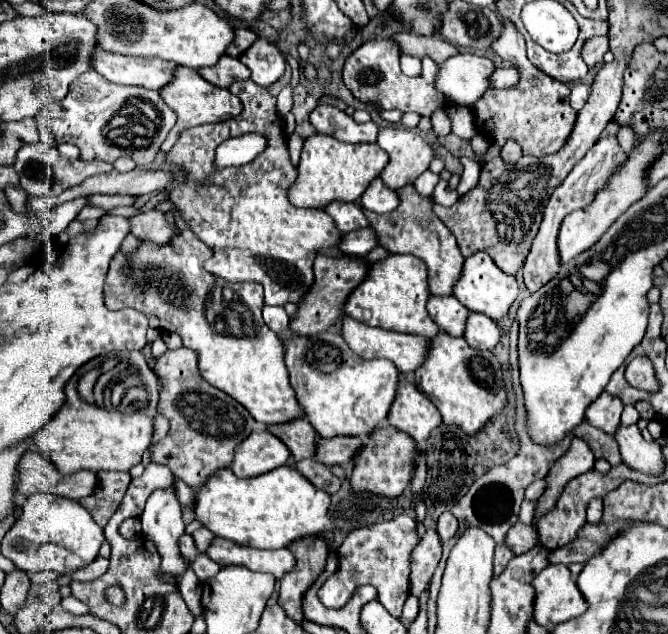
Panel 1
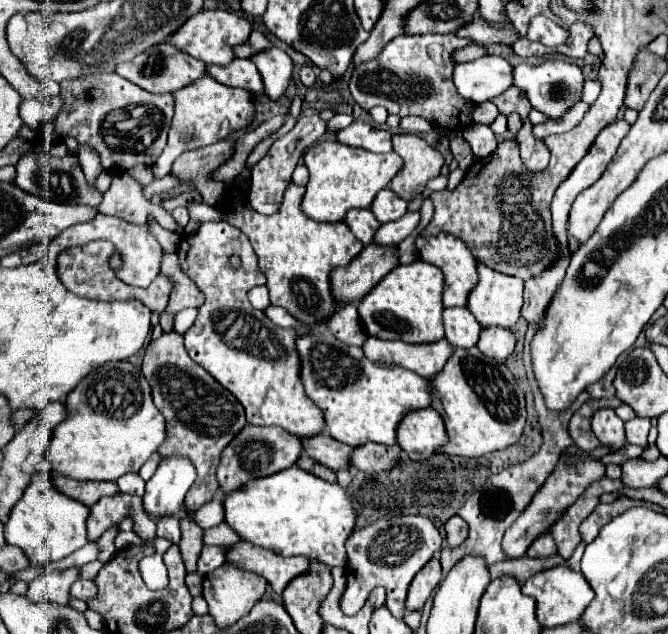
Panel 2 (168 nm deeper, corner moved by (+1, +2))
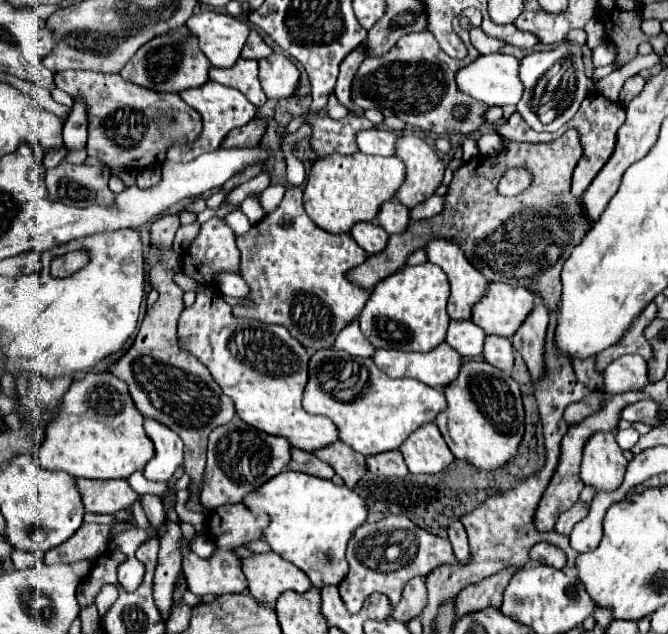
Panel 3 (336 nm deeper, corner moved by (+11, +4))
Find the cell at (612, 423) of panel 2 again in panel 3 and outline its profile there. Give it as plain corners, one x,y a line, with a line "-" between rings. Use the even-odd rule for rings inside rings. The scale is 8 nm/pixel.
597,432
583,450
581,480
595,492
613,492
623,484
627,458
615,442
615,434

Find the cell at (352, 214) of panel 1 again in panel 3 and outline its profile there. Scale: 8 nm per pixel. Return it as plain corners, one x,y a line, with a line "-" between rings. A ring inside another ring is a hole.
373,222
355,224
353,230
351,230
351,236
371,256
377,254
377,252
383,252
385,244
389,240
389,234
379,224
373,224

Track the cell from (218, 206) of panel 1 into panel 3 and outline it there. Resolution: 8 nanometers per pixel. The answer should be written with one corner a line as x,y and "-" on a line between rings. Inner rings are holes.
289,188
281,206
255,224
249,234
237,236
241,250
241,274
249,284
249,306
233,306
237,318
281,324
301,342
303,348
333,348
337,334
359,320
371,290
347,280
347,272
367,254
349,234
329,234
315,226
303,208
301,188

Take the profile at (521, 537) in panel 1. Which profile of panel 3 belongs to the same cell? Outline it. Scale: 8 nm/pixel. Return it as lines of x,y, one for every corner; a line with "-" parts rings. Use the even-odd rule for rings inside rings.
539,542
531,548
531,560
535,564
547,564
553,568
563,568
567,564
567,556
565,552
561,552
557,546
549,544
549,542

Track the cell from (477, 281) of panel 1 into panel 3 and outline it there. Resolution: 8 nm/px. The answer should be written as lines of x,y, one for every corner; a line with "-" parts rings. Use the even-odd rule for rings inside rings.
493,282
487,296
475,304
473,322
487,334
511,338
533,310
533,304
535,294
531,290

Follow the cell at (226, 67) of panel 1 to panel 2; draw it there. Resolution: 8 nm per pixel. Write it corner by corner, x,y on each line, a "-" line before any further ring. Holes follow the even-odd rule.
235,58
227,66
207,66
207,74
211,78
215,78
217,82
225,84
225,86
245,88
245,90
255,92
255,94
263,92
261,76
259,76
259,72
257,72
257,68
255,68
255,64
251,60

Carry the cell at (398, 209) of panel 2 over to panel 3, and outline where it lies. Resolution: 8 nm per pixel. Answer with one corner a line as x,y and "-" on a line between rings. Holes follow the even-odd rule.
389,200
385,206
381,206
375,222
383,226
389,234
401,234
405,232
405,228
409,228
409,222
411,222
409,208
405,208
397,200

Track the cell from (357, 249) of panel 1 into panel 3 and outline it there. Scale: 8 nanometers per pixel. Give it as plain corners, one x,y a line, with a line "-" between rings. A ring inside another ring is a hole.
431,196
429,200
425,200
423,204
419,204
417,208
411,210
411,218
413,220
431,218
443,210
443,204
445,204
445,196

